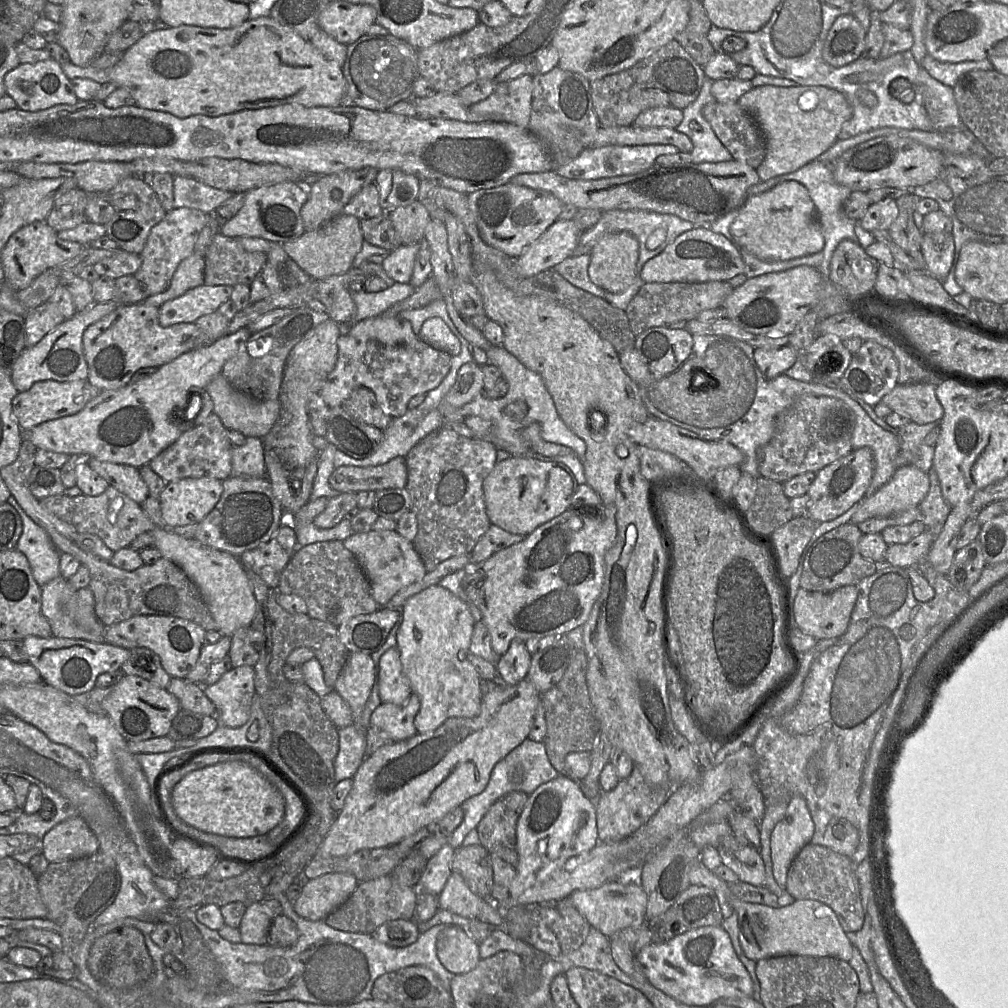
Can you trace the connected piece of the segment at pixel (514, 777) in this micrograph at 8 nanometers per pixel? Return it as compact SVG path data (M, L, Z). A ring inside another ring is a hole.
M526 738L494 766L485 790L463 802L461 805L464 812L463 820L451 834L448 843L454 849L479 844L478 823L495 801L513 791L522 791L531 795L539 786L558 775L548 758L544 743Z

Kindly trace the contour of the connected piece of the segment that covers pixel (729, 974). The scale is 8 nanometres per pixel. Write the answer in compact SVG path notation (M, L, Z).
M704 926L664 943L650 943L638 954L649 982L675 1000L690 1006L708 1006L727 998L753 997L751 977L721 926Z

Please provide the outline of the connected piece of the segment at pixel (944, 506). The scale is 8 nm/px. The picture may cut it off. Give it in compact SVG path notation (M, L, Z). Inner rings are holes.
M933 468L928 472L930 487L926 497L919 505L922 521L929 531L938 532L944 525L951 507L942 495L939 478Z

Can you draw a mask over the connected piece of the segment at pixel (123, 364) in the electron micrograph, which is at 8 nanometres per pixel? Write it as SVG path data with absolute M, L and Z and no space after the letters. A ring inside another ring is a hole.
M142 302L121 305L91 326L83 335L83 353L88 365L87 381L100 390L114 390L129 383L131 377L139 369L161 367L178 356L194 350L205 343L205 335L195 322L178 323L163 327L159 323L159 307Z

